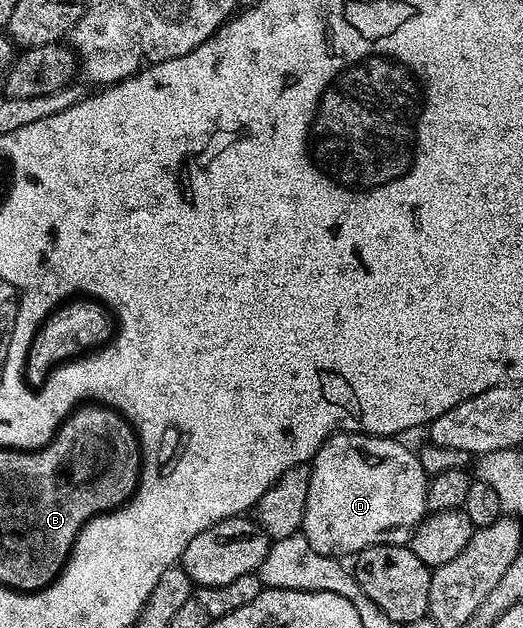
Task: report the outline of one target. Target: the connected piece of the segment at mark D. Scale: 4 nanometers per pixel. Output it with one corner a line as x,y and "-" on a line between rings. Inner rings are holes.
343,431
330,435
311,460
311,481
307,489
307,509
303,513
300,534
320,555
334,557
356,556
357,552
376,543
408,544
413,528
427,514
427,489
430,476
426,475
418,452
401,444
397,437
363,435
359,431

